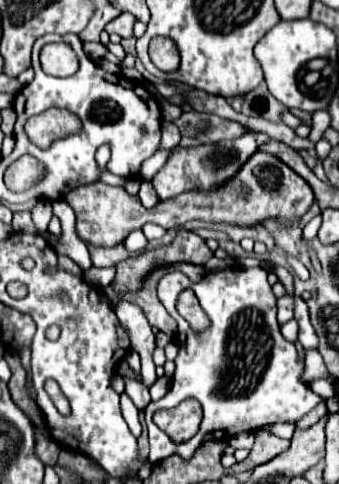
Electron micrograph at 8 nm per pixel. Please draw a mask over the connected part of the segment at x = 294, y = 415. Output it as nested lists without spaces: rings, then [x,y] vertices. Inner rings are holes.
[[[233,267],[219,273],[205,273],[199,283],[191,283],[181,271],[169,271],[159,281],[157,293],[165,309],[179,325],[179,355],[175,359],[177,367],[169,393],[145,407],[151,463],[159,463],[171,455],[181,455],[187,459],[209,439],[229,439],[243,431],[255,431],[273,423],[297,423],[321,403],[321,397],[313,393],[311,385],[303,379],[305,363],[299,359],[297,347],[285,341],[279,331],[275,295],[267,283],[265,269]],[[187,287],[195,291],[199,305],[211,319],[207,331],[187,331],[187,321],[179,317],[175,309],[179,293]],[[189,397],[195,397],[203,405],[201,429],[189,441],[175,443],[171,437],[165,437],[159,427],[155,427],[151,417],[157,409],[175,407]]]

